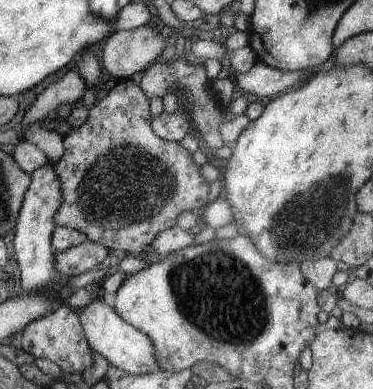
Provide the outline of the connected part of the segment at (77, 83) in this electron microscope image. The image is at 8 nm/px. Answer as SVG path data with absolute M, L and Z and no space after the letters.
M71 69L57 82L50 84L30 105L30 109L24 113L20 128L31 124L42 124L49 115L57 114L58 107L64 103L75 106L83 99L88 83L82 79L77 69Z

